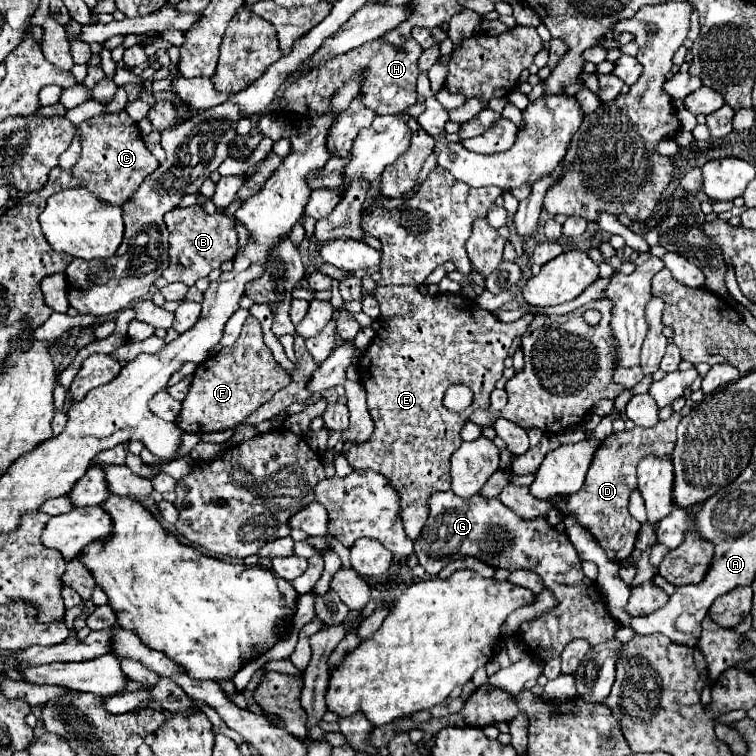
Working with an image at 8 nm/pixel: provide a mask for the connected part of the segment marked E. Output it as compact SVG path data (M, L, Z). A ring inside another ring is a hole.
M379 287L375 297L381 305L383 317L393 317L387 325L383 325L371 345L361 353L357 371L361 377L361 385L367 391L367 407L369 415L375 423L373 435L363 443L353 443L345 453L349 465L359 469L371 469L383 475L389 485L399 491L399 515L403 519L403 527L409 539L417 539L421 527L427 521L429 507L427 499L435 491L451 489L449 475L449 459L463 443L459 437L461 427L469 421L469 415L475 409L489 409L489 397L495 389L495 383L503 375L503 361L509 353L509 347L515 335L523 335L533 321L533 315L525 315L513 323L499 321L493 313L481 309L475 301L463 295L429 295L421 293L417 287ZM461 383L473 391L473 405L461 413L451 413L443 407L443 395L447 387Z

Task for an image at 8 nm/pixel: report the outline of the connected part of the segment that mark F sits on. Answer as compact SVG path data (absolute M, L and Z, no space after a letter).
M249 315L239 339L233 345L223 347L217 355L197 365L189 393L183 401L183 409L175 423L185 433L195 435L233 429L241 421L245 421L249 413L253 413L257 407L261 407L289 383L291 375L285 369L281 369L281 365L273 359L269 347L263 343L263 331L259 321Z

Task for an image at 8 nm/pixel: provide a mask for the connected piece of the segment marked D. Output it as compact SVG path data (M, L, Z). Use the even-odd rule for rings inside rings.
M685 407L679 413L673 413L667 421L659 421L659 425L655 425L653 429L635 427L633 431L621 431L621 433L609 435L605 441L601 441L599 449L595 451L583 489L567 497L569 511L575 513L577 521L581 521L585 529L589 529L595 541L605 549L609 559L615 563L625 561L625 557L633 553L635 539L639 533L639 521L635 517L629 517L629 509L627 509L629 495L633 489L637 489L635 469L645 455L665 457L673 453L675 427L681 421L681 417L685 417L687 413L689 413L689 407Z

